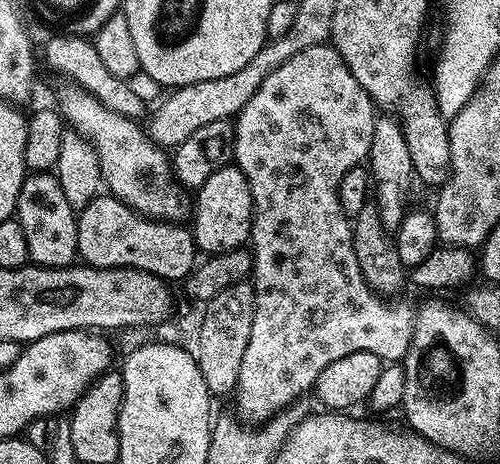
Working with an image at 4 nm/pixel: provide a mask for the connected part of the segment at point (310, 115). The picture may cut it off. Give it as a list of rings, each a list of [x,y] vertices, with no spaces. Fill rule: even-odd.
[[[326,43],[299,51],[299,55],[287,59],[287,63],[283,63],[283,67],[271,71],[271,75],[267,75],[263,87],[259,87],[259,91],[255,91],[255,95],[251,95],[251,103],[247,103],[247,107],[243,107],[235,118],[237,134],[233,144],[233,161],[236,168],[241,169],[249,180],[249,190],[253,196],[253,232],[251,234],[253,277],[251,276],[251,284],[257,296],[255,323],[251,323],[251,339],[247,339],[247,351],[243,355],[243,364],[239,366],[235,390],[238,409],[236,412],[246,422],[264,423],[275,414],[288,409],[290,405],[301,399],[301,396],[308,389],[310,392],[316,386],[319,375],[328,365],[335,363],[335,359],[343,359],[343,355],[351,355],[355,351],[367,351],[379,355],[382,362],[397,363],[409,352],[415,324],[414,306],[409,306],[405,301],[386,299],[382,294],[374,292],[371,286],[365,282],[364,273],[360,270],[359,259],[355,255],[355,247],[353,246],[353,225],[339,203],[339,185],[343,183],[343,175],[347,175],[347,171],[362,164],[369,156],[372,135],[378,119],[378,114],[373,113],[373,110],[375,110],[375,104],[369,97],[369,93],[348,69],[340,52],[332,44]]]

